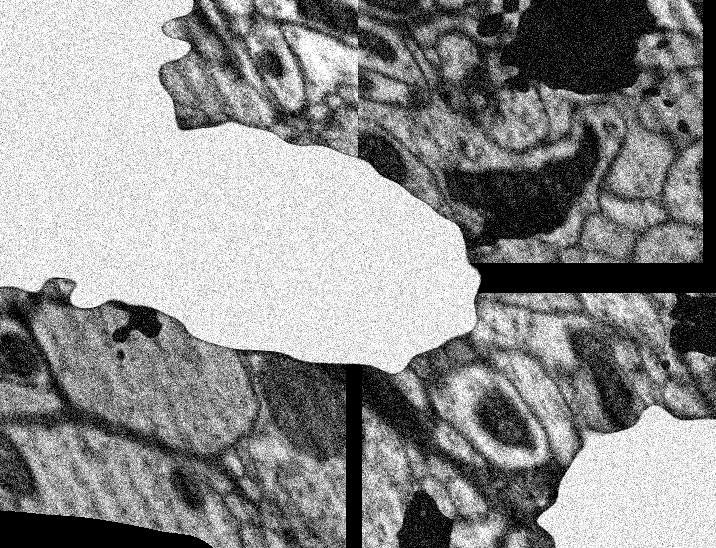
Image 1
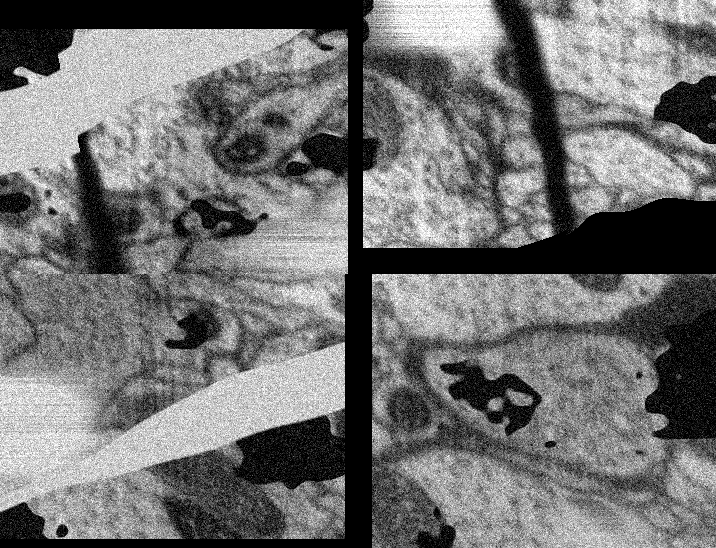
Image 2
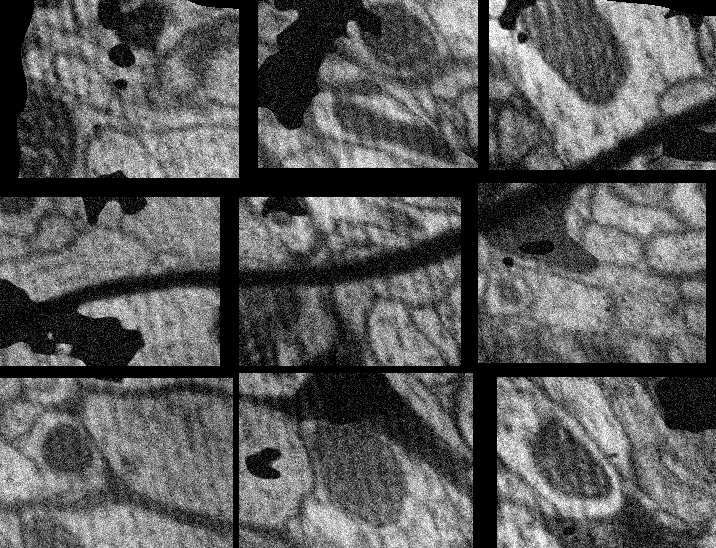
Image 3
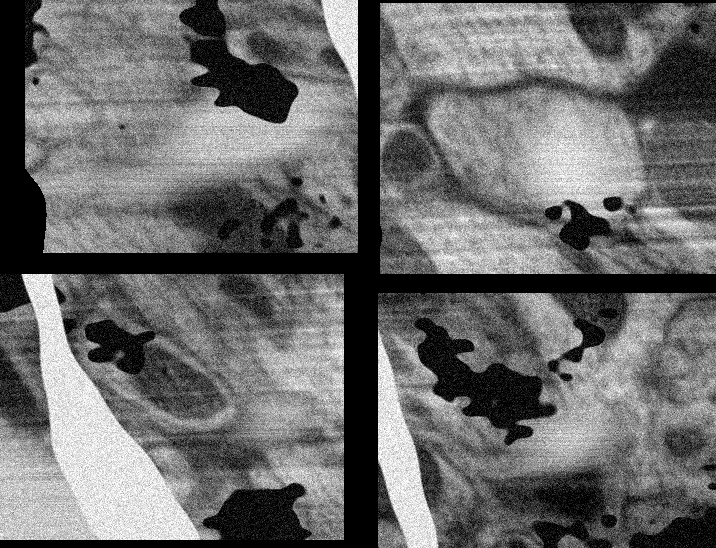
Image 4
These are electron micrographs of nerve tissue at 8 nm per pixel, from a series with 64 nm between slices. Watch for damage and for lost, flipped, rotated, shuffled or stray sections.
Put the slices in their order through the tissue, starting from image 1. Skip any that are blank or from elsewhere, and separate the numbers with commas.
1, 3, 4, 2

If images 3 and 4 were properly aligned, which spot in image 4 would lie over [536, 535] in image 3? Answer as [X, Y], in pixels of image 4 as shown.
[161, 453]

